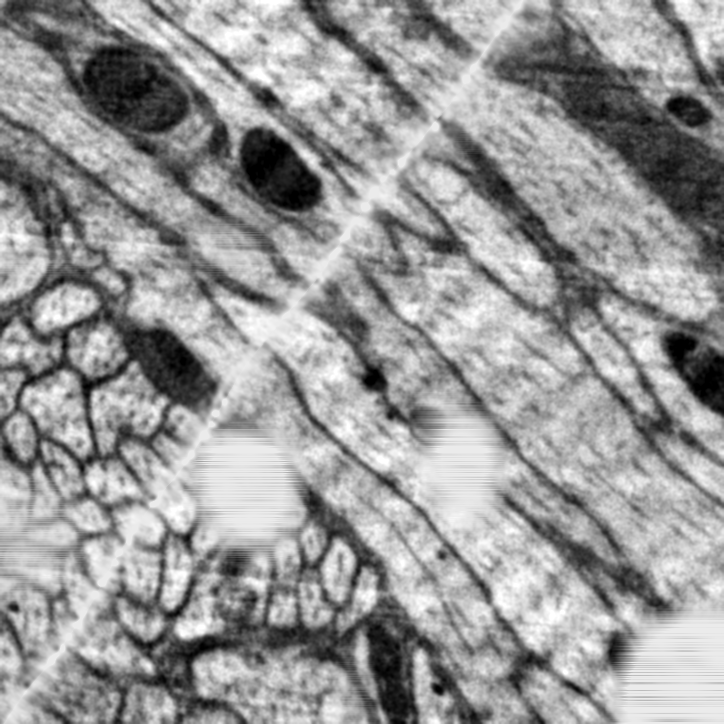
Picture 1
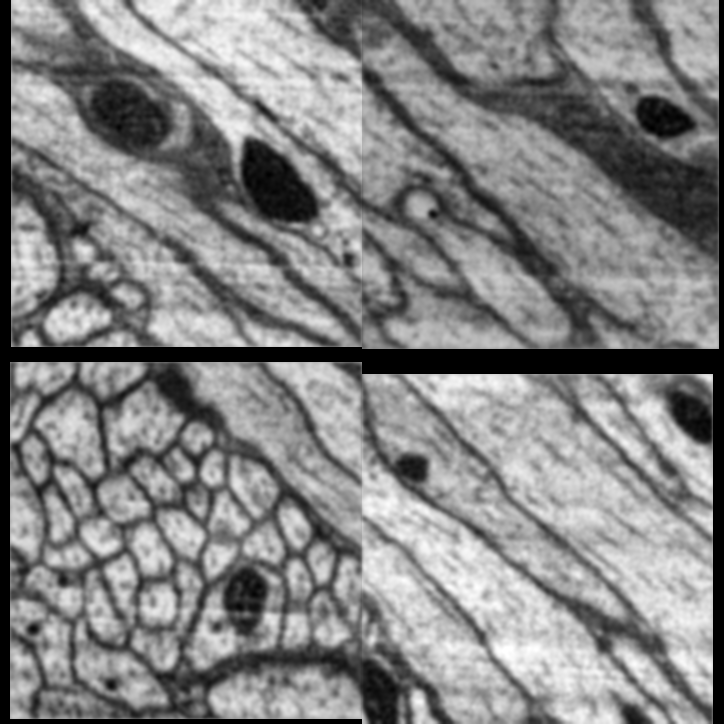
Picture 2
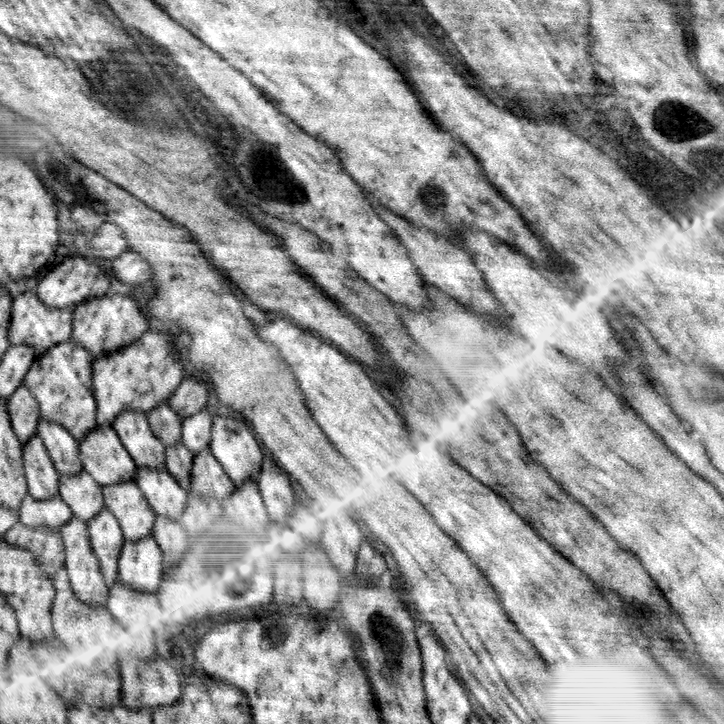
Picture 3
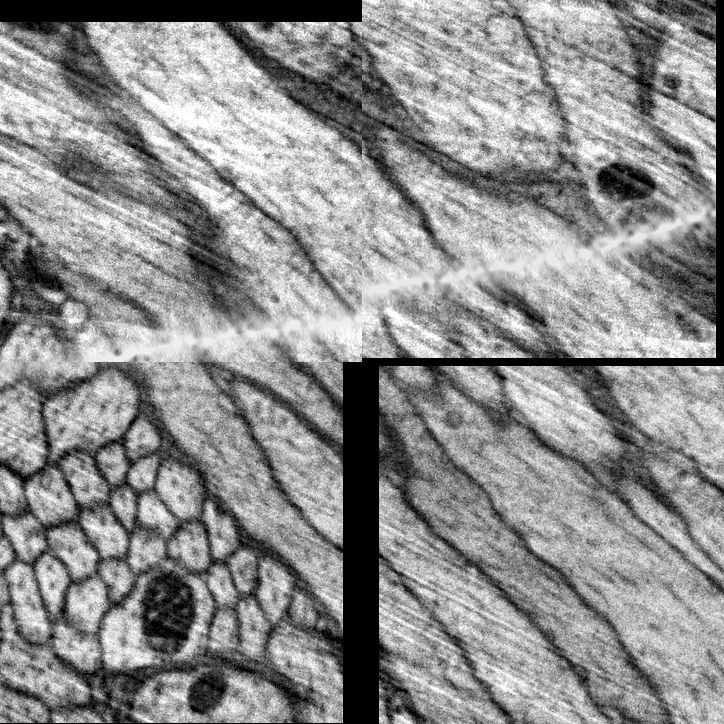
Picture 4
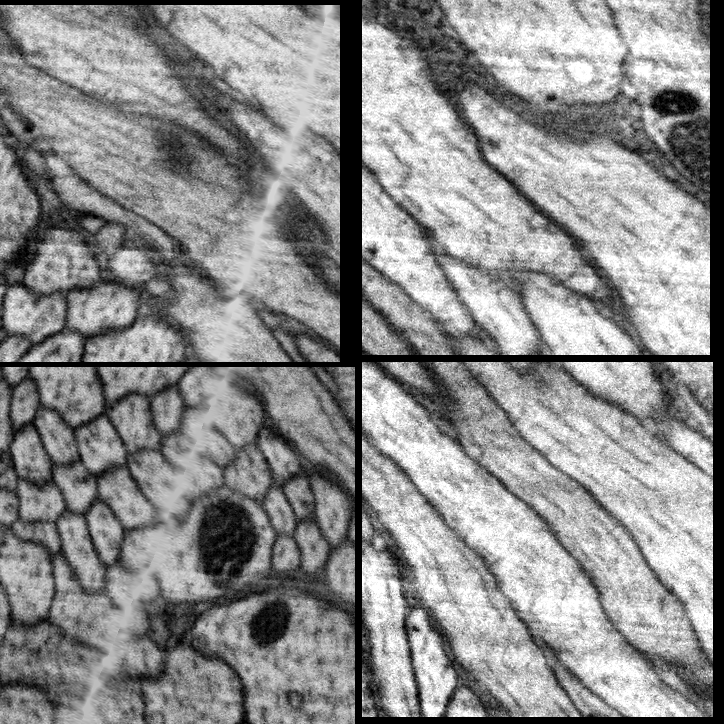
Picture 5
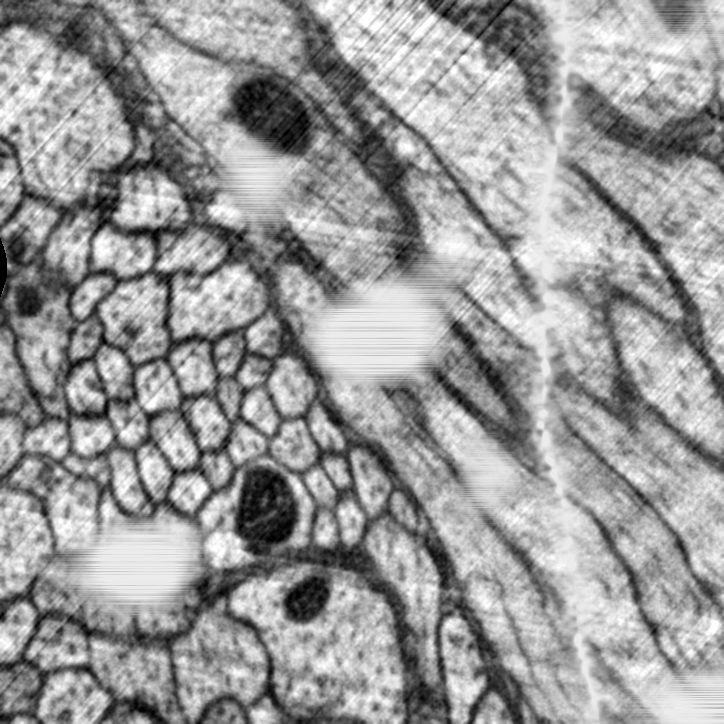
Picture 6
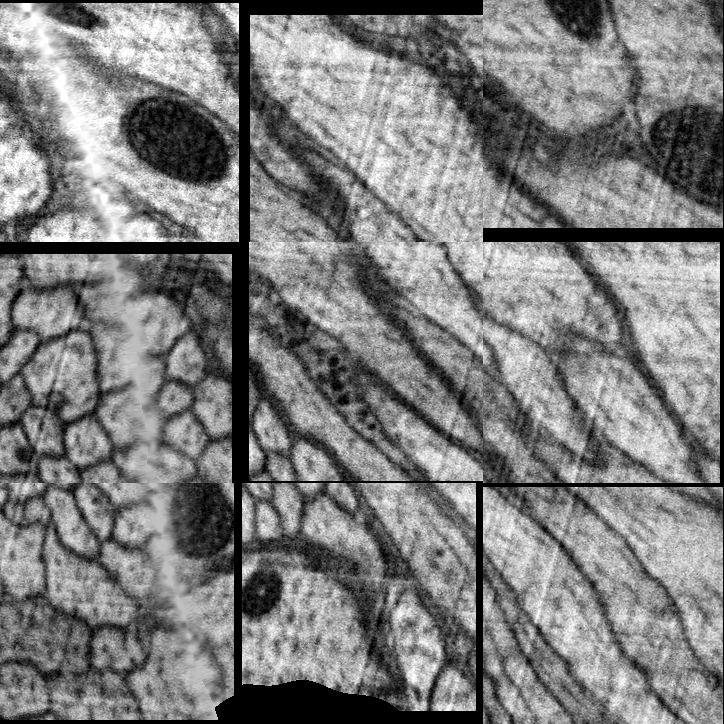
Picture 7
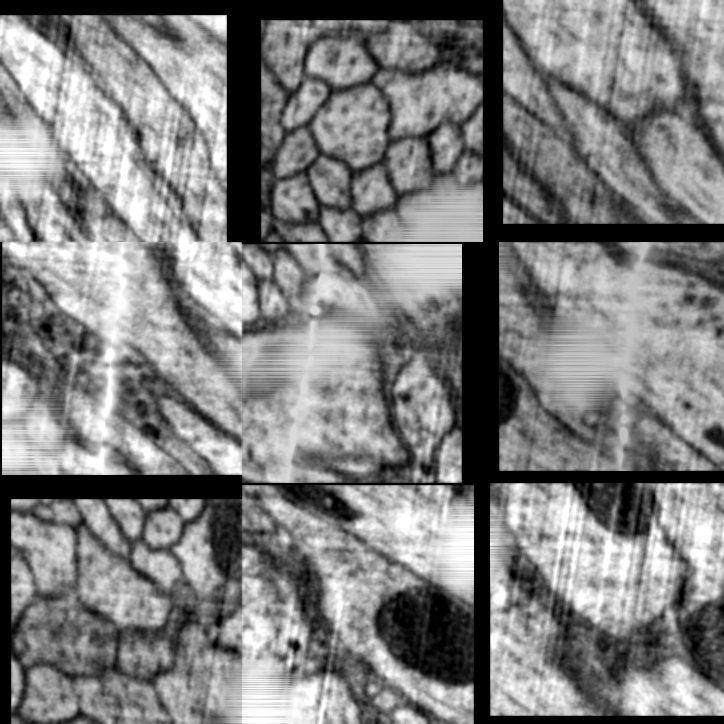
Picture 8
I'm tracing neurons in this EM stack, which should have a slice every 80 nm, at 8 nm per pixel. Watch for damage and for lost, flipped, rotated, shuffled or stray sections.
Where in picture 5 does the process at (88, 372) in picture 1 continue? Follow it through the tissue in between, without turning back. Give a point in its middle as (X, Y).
(112, 307)

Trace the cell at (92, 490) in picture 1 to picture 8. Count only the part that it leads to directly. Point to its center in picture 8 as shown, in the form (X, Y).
(372, 190)

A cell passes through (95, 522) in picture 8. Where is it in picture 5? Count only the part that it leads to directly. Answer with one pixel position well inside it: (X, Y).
(88, 568)

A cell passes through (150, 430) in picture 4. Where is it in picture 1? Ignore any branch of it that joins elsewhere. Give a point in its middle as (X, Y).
(184, 422)

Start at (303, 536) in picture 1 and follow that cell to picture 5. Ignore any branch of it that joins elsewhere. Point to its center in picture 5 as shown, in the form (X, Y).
(298, 490)

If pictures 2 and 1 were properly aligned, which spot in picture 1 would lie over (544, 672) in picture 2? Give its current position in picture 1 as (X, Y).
(552, 633)

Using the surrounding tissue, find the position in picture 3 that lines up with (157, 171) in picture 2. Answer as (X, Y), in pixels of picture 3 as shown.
(155, 151)

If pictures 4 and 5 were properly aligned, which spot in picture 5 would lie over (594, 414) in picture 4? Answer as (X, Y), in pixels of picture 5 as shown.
(606, 331)

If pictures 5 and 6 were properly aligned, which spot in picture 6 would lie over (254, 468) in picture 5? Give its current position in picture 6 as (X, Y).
(299, 450)

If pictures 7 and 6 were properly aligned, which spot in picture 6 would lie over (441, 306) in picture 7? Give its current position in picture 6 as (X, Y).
(510, 311)

